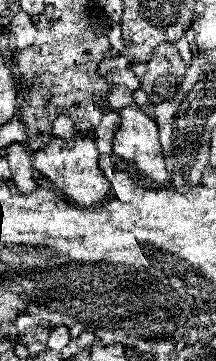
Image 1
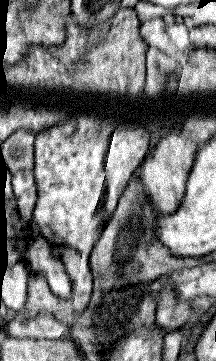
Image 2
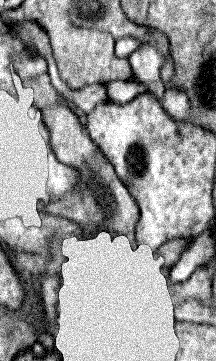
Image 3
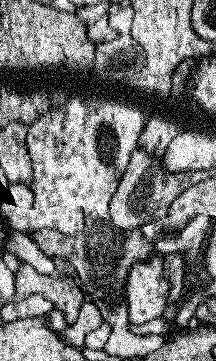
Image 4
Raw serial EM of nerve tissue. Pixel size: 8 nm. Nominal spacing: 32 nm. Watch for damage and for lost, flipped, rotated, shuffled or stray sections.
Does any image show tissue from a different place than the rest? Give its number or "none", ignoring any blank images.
1

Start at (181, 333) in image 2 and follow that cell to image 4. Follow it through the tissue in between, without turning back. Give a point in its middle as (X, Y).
(174, 269)

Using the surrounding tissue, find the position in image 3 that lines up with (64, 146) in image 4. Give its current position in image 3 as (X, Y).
(180, 156)

